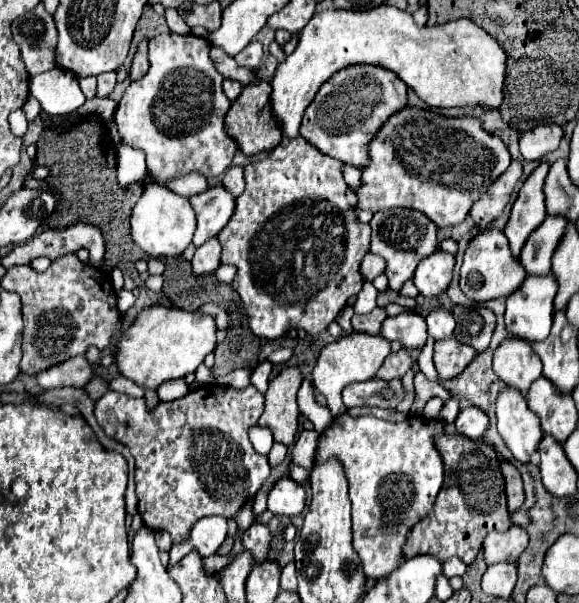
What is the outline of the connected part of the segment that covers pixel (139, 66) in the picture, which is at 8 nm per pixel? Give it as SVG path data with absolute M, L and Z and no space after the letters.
M143 38L143 40L139 42L139 46L137 46L137 52L135 52L135 56L133 56L131 70L129 70L129 80L131 80L131 82L141 80L141 78L145 76L147 68L149 68L149 60L147 60L147 44L149 44L149 40Z

